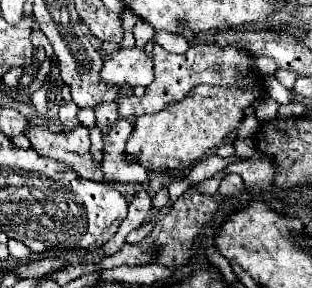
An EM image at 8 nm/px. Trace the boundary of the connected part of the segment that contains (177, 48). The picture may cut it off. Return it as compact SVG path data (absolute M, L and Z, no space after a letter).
M155 32L155 42L173 54L183 54L189 48L189 42L181 34L171 32Z

